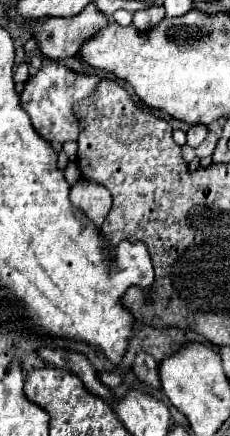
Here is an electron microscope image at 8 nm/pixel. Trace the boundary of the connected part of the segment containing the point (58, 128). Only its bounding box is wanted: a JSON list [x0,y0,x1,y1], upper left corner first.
[20,63,100,141]

